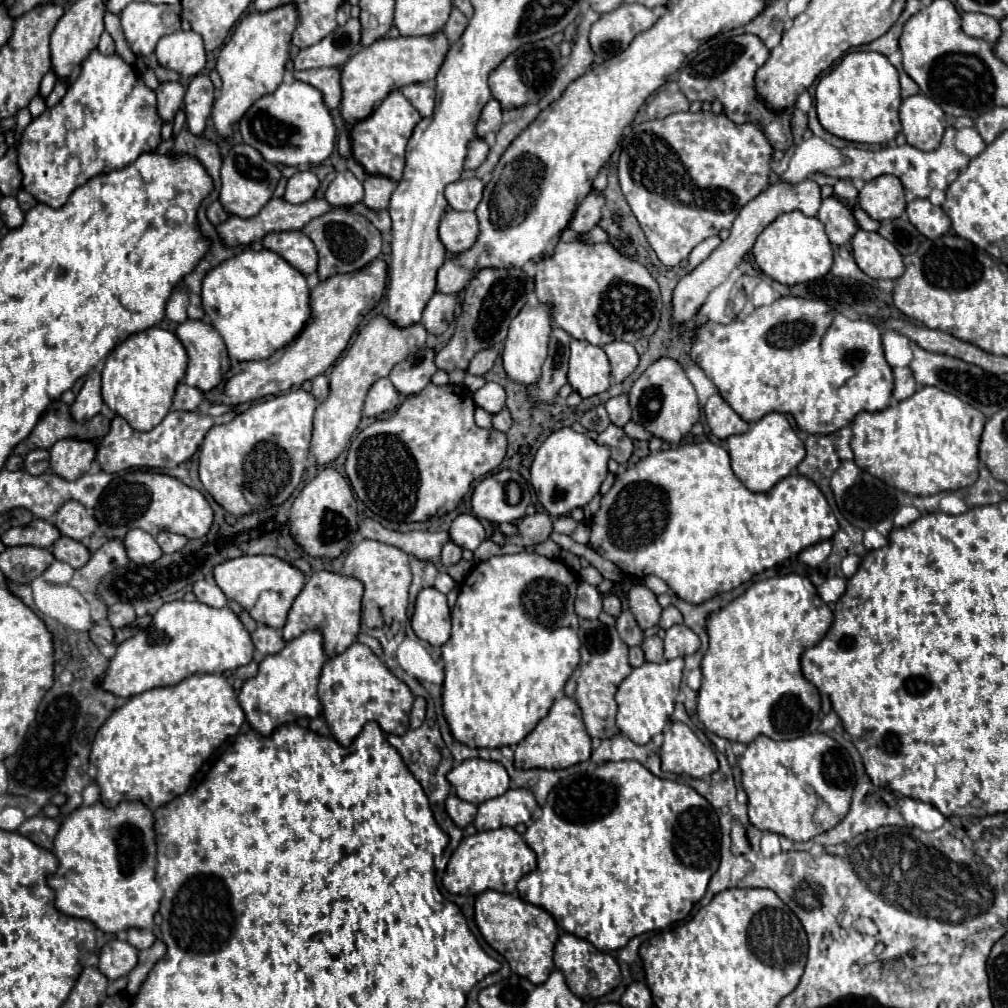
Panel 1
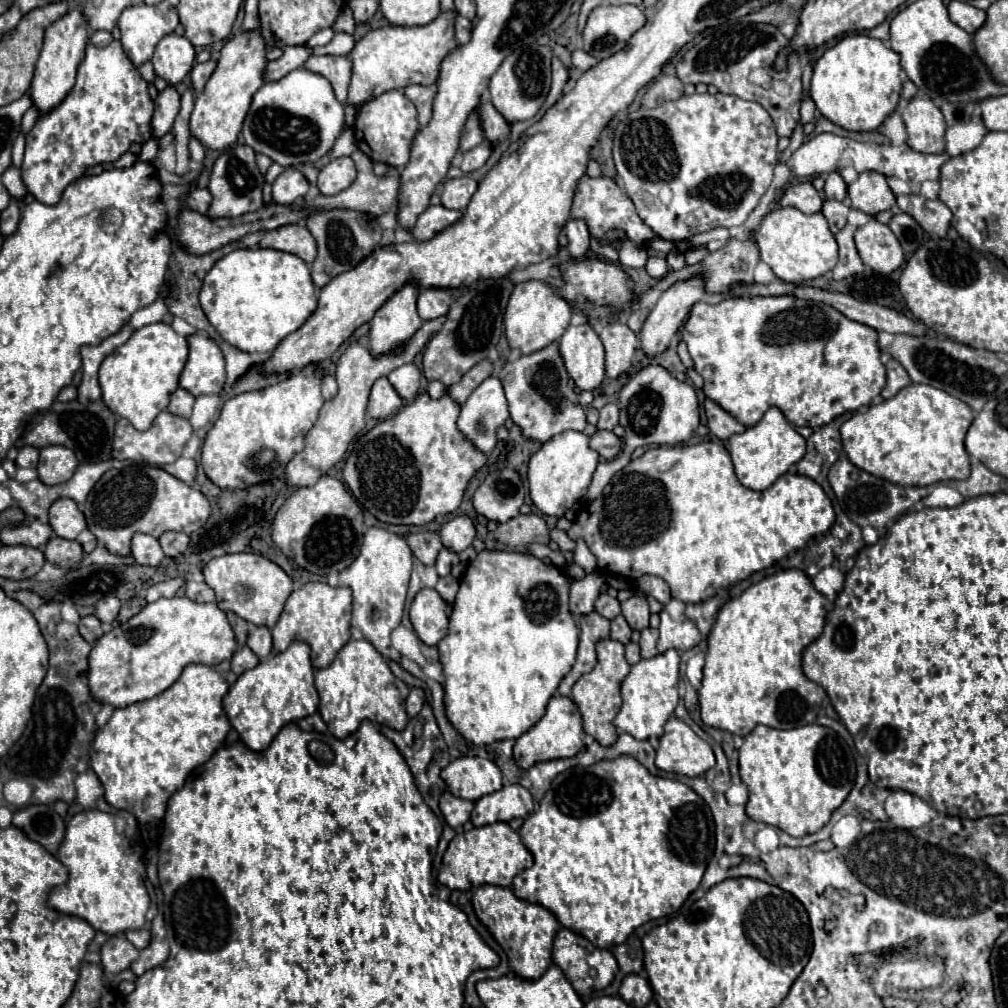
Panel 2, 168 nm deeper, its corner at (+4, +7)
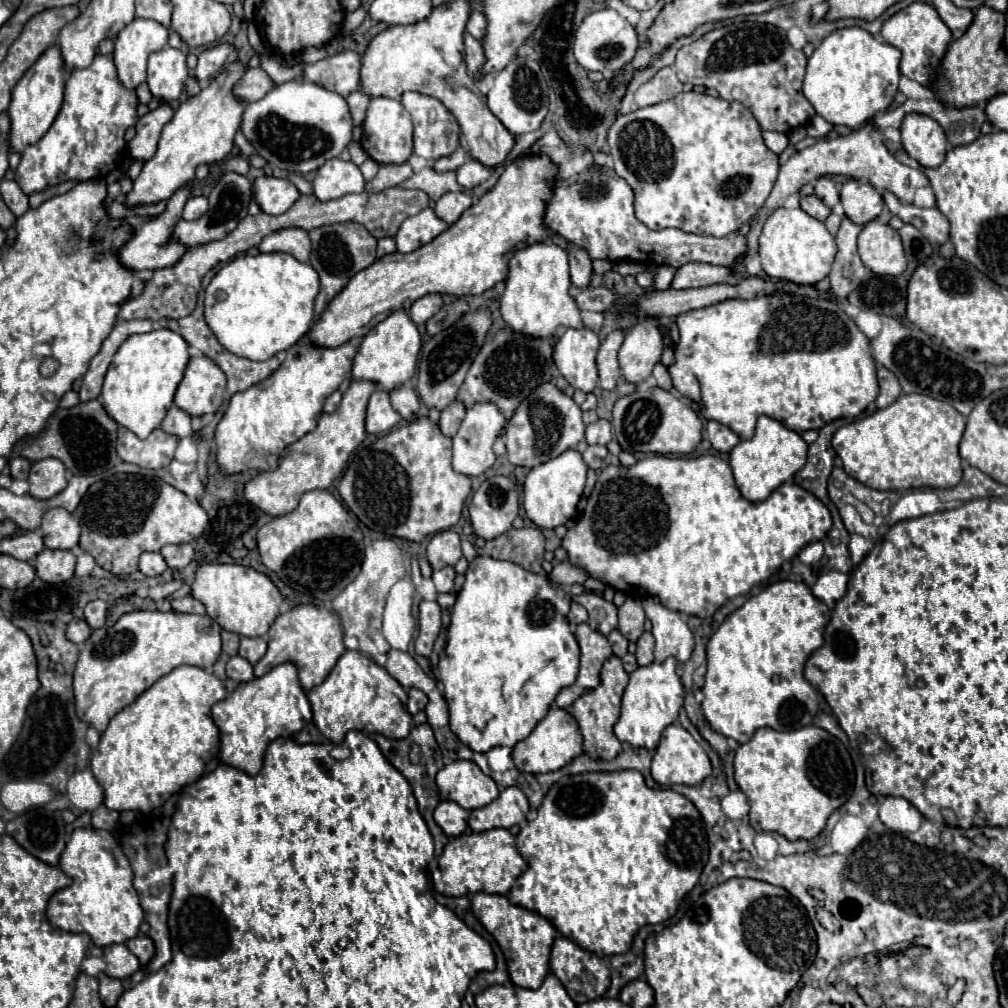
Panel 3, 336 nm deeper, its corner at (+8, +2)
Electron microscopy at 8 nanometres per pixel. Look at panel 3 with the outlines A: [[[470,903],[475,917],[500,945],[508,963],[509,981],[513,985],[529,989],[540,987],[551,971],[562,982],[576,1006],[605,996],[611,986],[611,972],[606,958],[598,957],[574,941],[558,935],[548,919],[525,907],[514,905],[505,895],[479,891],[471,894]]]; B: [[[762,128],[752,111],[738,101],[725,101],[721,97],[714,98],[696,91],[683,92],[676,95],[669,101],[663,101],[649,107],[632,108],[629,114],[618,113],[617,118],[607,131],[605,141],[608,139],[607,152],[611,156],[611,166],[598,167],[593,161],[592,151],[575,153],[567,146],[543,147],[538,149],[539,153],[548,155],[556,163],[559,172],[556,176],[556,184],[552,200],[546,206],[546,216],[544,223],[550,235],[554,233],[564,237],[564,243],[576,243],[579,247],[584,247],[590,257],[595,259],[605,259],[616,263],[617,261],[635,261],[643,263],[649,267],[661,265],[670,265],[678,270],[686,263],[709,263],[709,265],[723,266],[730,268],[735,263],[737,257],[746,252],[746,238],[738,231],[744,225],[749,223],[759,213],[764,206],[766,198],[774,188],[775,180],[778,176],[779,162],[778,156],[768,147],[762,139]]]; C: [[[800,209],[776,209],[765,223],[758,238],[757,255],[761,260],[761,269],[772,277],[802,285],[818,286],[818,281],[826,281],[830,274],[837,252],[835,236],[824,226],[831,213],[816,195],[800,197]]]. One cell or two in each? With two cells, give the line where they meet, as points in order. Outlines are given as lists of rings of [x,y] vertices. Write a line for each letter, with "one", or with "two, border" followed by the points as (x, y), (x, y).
A: two, border (558, 935), (550, 947), (548, 960), (548, 968), (550, 970)
B: two, border (611, 166), (634, 195), (634, 215), (649, 228), (674, 227), (711, 236), (737, 232)
C: two, border (800, 209), (811, 216), (822, 222)

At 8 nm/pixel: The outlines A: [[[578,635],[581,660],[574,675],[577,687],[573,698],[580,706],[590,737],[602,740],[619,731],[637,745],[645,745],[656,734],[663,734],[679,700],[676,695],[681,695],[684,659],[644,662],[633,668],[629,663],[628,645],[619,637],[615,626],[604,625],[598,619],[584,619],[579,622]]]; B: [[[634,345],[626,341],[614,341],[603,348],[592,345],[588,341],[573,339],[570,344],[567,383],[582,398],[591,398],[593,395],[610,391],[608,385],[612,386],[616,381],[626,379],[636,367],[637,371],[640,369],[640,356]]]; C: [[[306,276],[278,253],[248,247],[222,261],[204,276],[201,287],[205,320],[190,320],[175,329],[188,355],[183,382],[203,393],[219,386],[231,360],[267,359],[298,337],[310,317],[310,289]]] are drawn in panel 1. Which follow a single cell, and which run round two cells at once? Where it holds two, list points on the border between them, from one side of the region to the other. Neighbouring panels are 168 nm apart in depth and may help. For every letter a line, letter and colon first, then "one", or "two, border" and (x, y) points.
A: two, border (633, 668), (619, 683), (614, 695), (616, 703), (614, 721), (618, 730)
B: two, border (603, 348), (609, 363), (612, 383)
C: two, border (206, 319), (221, 336), (226, 354), (230, 360)

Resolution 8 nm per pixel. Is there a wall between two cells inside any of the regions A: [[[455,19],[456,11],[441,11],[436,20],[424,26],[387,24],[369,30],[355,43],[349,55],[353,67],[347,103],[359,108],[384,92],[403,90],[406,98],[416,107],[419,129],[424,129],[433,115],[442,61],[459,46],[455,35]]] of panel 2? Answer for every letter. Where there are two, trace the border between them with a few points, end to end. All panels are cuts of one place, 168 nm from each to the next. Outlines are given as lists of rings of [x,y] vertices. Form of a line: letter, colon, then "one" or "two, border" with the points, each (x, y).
A: two, border (435, 84), (421, 85), (413, 83), (403, 90)

